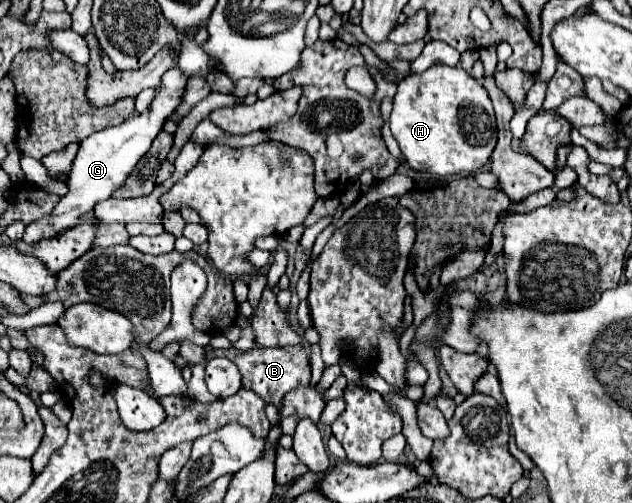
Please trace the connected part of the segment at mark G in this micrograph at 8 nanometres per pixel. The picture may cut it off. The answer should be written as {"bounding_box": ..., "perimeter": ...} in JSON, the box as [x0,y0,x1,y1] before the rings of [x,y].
{"bounding_box":[22,67,188,245],"perimeter":[[[172,67],[170,71],[166,71],[162,75],[160,87],[156,89],[156,97],[152,99],[150,107],[144,113],[132,115],[122,125],[108,127],[108,129],[98,131],[98,133],[90,135],[88,139],[84,139],[80,143],[80,151],[78,151],[78,155],[74,159],[74,165],[72,165],[72,171],[70,171],[70,179],[68,179],[68,189],[70,191],[68,191],[68,195],[60,199],[60,203],[54,207],[50,217],[28,225],[22,241],[28,243],[28,245],[34,245],[42,239],[50,239],[50,237],[58,235],[60,231],[78,225],[80,215],[92,211],[98,201],[108,199],[126,181],[128,173],[136,167],[140,157],[150,149],[154,137],[164,127],[166,119],[182,103],[182,97],[186,93],[186,81],[188,81],[188,77],[178,67]]]}

